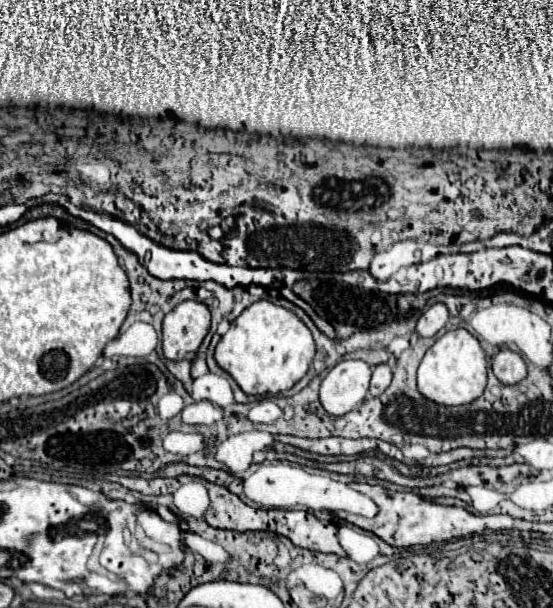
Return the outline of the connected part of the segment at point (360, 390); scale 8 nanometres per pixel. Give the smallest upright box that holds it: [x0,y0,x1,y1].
[321,359,371,415]

